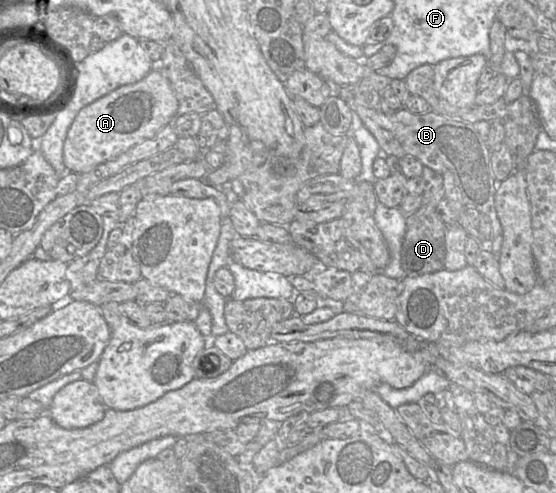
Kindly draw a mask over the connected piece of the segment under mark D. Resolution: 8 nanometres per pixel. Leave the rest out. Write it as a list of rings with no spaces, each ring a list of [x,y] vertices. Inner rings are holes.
[[[424,166],[422,176],[425,180],[425,189],[421,196],[422,205],[413,214],[406,216],[406,233],[401,249],[401,265],[406,276],[416,277],[444,269],[446,257],[445,236],[448,225],[437,213],[437,205],[445,198],[443,178],[432,169]],[[432,176],[436,179],[432,181]]]

